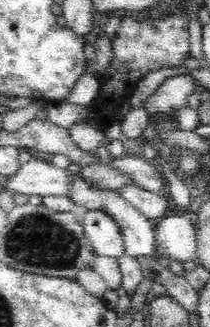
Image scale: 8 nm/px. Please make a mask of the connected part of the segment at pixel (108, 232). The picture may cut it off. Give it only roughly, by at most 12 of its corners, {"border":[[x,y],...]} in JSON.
{"border":[[89,211],[82,224],[94,254],[125,253],[121,227],[109,213]]}

